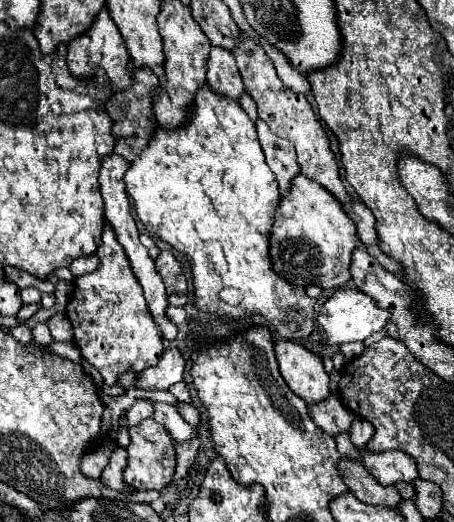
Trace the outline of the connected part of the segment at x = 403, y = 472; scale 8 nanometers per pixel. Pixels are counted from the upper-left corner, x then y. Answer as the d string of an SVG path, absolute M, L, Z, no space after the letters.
M367 450L363 454L363 466L377 478L383 486L395 486L397 482L413 482L417 480L417 464L411 456L401 450L389 450L383 454L371 454Z

